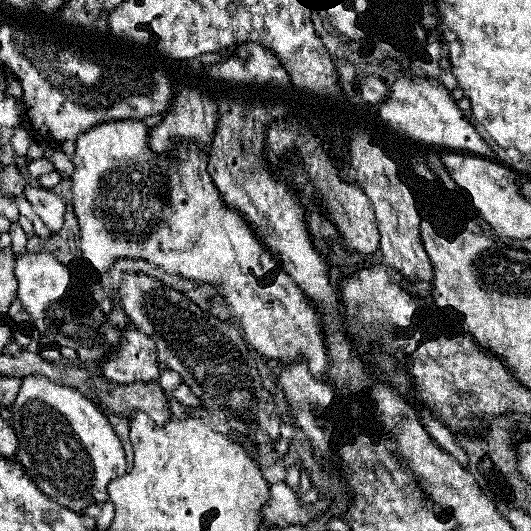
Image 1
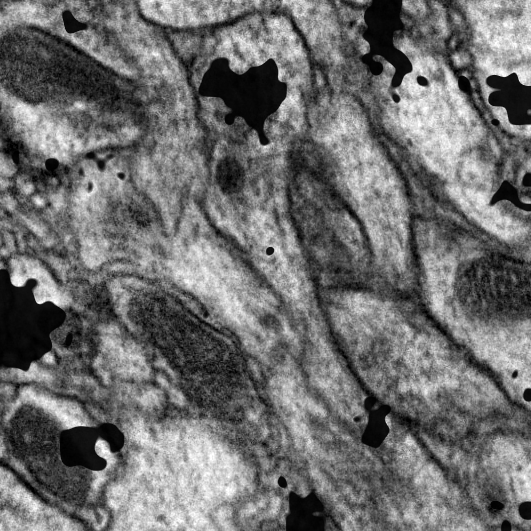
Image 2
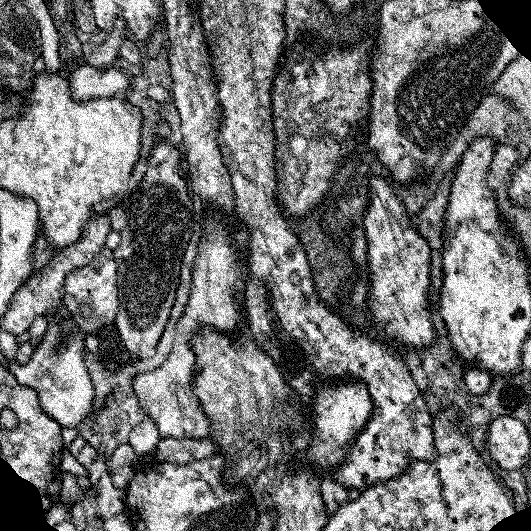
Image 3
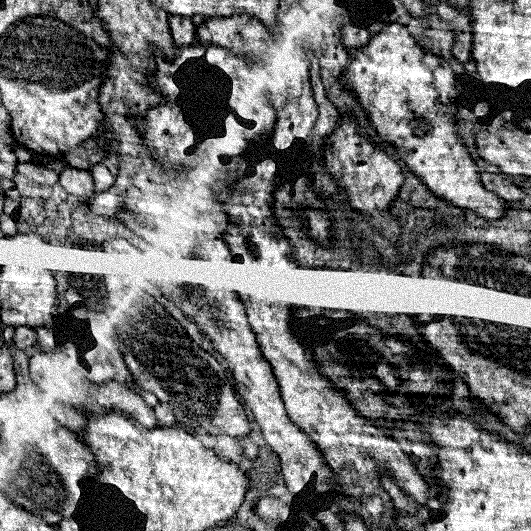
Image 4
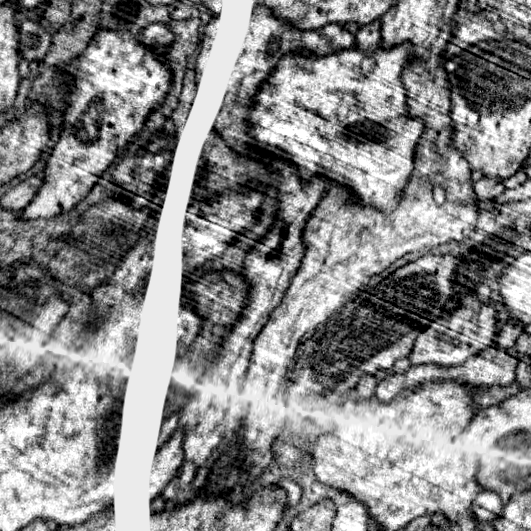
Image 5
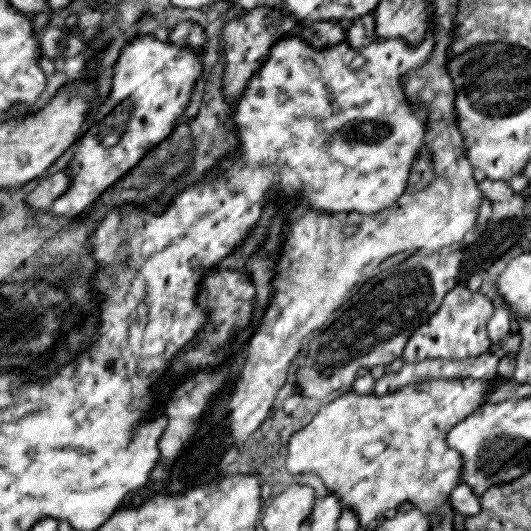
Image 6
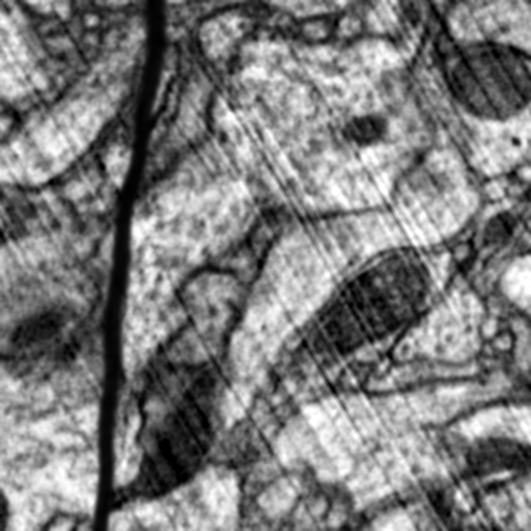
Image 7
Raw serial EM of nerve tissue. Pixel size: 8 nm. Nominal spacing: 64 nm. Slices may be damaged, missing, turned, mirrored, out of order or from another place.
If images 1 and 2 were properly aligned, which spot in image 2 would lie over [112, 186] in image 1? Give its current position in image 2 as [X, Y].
[103, 209]

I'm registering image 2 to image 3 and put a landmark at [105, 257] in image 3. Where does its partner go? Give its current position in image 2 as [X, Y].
[141, 369]

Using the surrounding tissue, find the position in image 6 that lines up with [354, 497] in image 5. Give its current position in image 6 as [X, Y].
[322, 493]

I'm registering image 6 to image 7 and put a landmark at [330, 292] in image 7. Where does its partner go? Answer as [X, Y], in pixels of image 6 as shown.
[344, 293]

